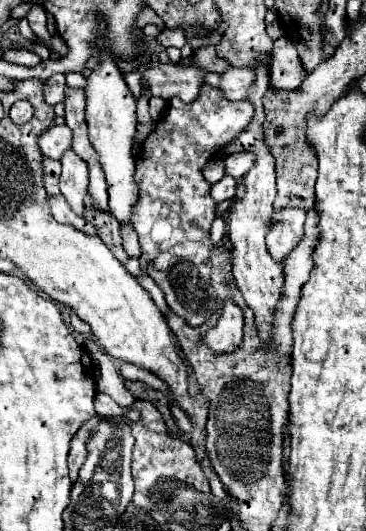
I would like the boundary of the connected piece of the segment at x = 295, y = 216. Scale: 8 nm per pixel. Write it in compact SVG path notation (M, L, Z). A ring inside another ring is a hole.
M283 209L273 213L273 227L267 235L269 255L277 263L285 261L285 255L297 247L301 241L301 231L305 231L305 211L301 209Z

